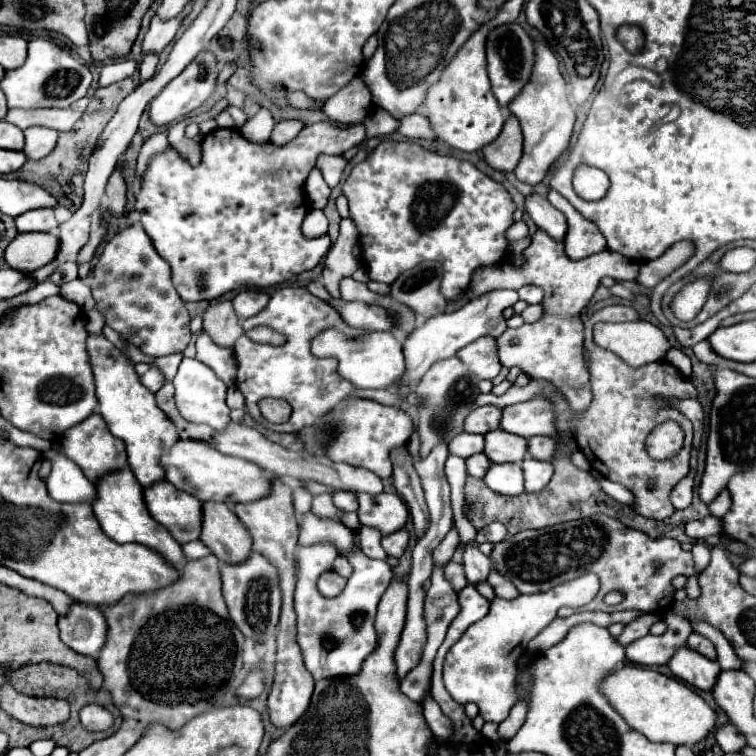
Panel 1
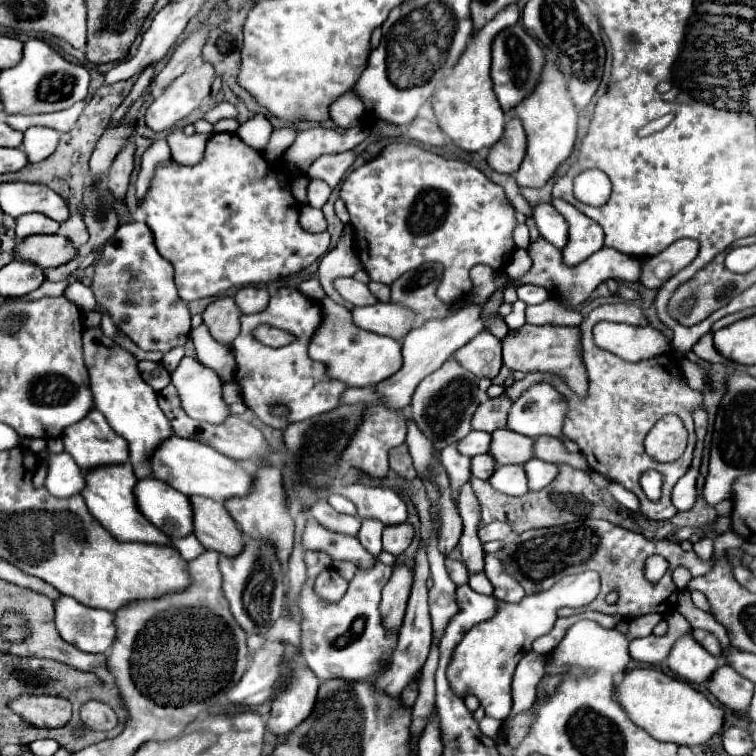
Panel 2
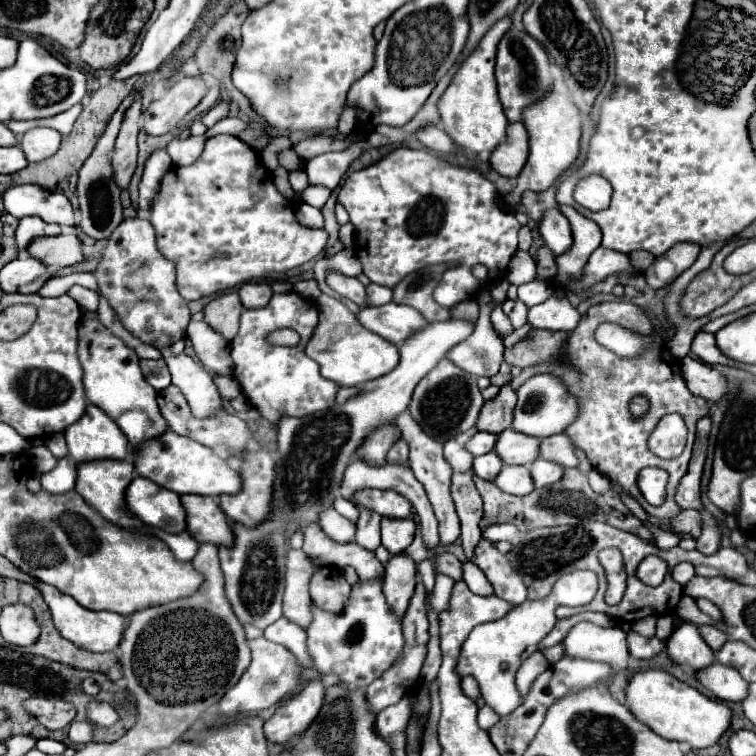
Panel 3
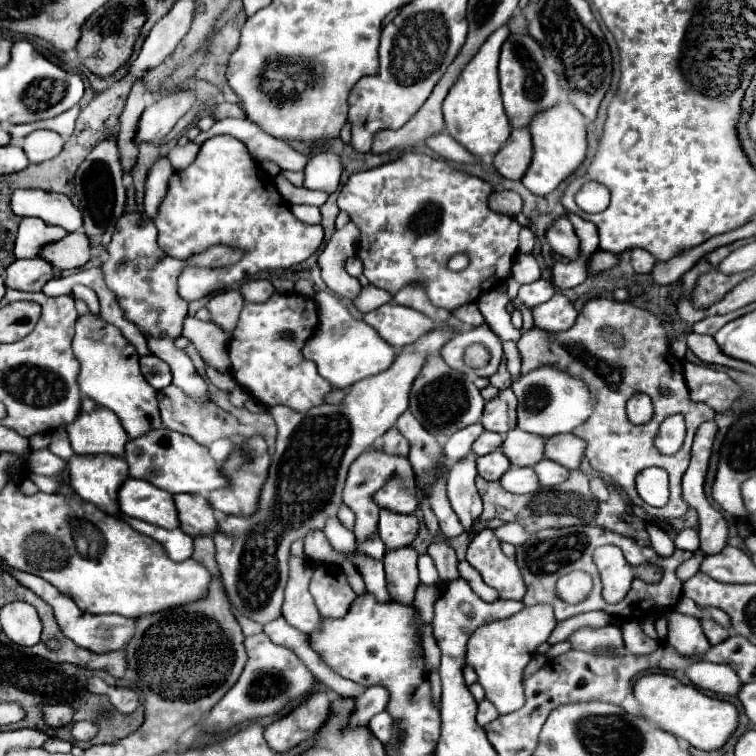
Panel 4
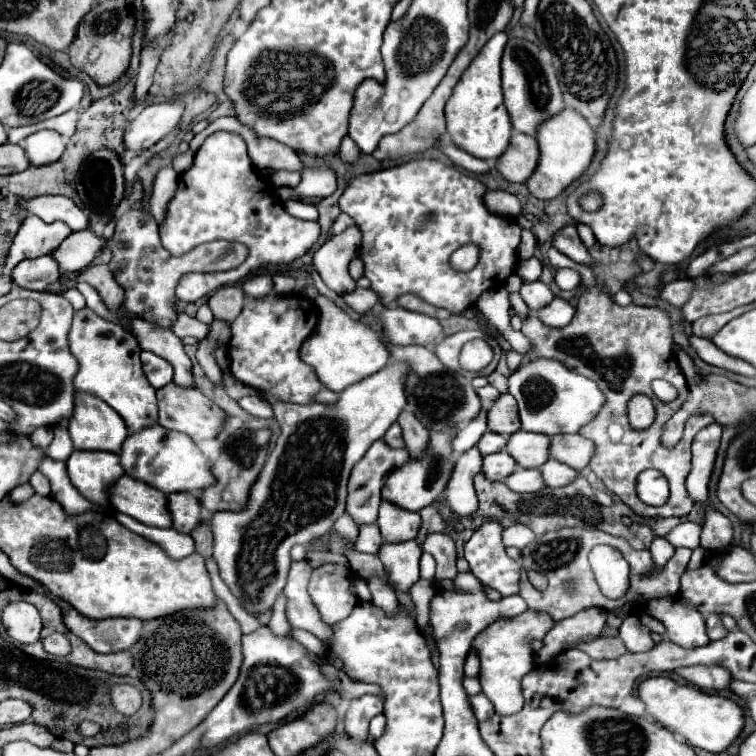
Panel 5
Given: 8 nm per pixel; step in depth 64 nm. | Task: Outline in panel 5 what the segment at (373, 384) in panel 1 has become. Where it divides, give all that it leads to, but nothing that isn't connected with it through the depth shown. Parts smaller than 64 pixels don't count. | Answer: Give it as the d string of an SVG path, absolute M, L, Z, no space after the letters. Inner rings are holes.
M318 294L314 302L318 306L318 326L316 332L312 332L312 336L308 336L308 340L302 344L300 358L306 364L312 364L320 382L326 388L342 392L350 384L356 384L370 374L376 374L390 362L390 350L374 328L364 322L352 320L336 302L322 294Z

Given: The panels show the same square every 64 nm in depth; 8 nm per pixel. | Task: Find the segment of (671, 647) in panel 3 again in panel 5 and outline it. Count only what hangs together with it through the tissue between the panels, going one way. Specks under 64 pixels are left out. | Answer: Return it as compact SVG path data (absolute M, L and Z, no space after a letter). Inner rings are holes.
M678 598L674 600L652 600L646 604L646 612L658 618L666 626L666 638L682 648L706 646L706 624L698 610L684 606Z

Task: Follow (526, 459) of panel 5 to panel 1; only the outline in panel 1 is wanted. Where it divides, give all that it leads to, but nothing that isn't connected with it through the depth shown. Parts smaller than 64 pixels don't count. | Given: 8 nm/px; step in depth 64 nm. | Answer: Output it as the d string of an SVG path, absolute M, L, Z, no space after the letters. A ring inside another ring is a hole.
M492 430L484 434L484 454L490 462L520 462L526 456L526 440L522 436Z

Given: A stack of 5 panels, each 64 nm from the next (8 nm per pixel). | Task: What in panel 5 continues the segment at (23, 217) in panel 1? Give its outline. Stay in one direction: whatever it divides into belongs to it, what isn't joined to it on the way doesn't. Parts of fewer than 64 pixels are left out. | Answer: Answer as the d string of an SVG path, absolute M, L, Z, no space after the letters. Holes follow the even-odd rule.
M26 216L8 252L6 268L10 270L12 266L16 266L26 258L38 258L50 254L70 234L72 230L60 222L46 224L38 216Z

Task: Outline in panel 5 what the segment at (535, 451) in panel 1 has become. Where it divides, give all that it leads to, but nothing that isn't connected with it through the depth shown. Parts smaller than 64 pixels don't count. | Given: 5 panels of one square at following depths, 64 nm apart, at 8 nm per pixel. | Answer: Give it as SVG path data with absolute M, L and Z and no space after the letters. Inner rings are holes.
M580 434L552 436L550 440L550 458L574 470L582 470L588 464L592 452L594 452L594 444Z

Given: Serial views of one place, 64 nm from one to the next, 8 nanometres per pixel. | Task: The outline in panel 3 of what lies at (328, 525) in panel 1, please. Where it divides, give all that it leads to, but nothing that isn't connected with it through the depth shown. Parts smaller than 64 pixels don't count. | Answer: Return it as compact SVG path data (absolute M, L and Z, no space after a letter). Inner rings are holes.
M310 522L308 528L304 528L302 550L310 558L318 558L324 564L332 564L338 568L352 566L352 568L356 568L356 572L362 580L380 578L384 574L384 566L378 562L374 552L358 546L356 542L340 544L340 542L332 540L330 536L324 534L324 530L316 522Z

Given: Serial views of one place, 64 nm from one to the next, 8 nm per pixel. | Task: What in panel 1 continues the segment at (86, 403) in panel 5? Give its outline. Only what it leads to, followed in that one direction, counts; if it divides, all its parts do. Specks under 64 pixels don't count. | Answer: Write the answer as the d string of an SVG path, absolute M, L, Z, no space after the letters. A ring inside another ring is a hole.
M94 414L94 416L86 418L84 422L68 428L68 432L64 432L60 444L62 444L62 452L72 462L76 462L82 468L84 476L92 484L98 484L104 476L112 474L112 472L118 472L118 470L122 470L122 468L128 466L124 442L120 438L116 438L116 436L110 434L110 430L108 430L108 426L106 426L106 422L104 422L104 418L100 414Z

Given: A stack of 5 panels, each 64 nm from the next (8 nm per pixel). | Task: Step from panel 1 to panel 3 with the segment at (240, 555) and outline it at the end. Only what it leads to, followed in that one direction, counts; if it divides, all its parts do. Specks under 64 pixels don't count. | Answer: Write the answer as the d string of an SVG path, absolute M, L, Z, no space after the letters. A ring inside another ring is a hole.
M182 496L182 504L186 508L188 532L198 542L210 542L216 546L232 548L234 546L234 530L218 502L210 496Z

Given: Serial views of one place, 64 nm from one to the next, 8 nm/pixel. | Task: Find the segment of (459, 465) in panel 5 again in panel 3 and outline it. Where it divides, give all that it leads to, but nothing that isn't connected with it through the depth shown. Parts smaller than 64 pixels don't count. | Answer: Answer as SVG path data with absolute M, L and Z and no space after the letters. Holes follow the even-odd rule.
M472 472L452 476L452 498L462 524L462 534L460 534L462 548L464 548L466 560L472 562L476 544L480 542L478 522L482 518L482 498L476 492L476 486L472 482Z

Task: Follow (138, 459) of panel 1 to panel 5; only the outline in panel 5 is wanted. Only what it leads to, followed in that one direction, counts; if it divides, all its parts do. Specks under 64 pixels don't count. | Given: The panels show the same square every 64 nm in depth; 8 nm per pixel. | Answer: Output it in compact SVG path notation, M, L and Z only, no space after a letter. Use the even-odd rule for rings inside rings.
M84 308L74 314L70 328L70 350L80 364L80 370L74 378L74 386L78 390L88 392L112 406L124 418L128 432L140 432L158 424L156 390L148 384L142 372L140 346L130 332L124 332L120 324L108 322Z

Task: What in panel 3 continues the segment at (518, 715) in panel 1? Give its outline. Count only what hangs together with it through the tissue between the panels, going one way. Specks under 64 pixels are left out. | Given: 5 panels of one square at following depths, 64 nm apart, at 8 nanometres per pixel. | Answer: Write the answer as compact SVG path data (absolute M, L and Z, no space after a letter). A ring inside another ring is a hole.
M534 652L532 656L528 656L524 660L520 670L516 672L516 688L518 688L520 696L522 696L522 700L530 694L530 688L532 688L534 680L548 668L550 668L550 664L548 664L548 660L544 658L542 652Z

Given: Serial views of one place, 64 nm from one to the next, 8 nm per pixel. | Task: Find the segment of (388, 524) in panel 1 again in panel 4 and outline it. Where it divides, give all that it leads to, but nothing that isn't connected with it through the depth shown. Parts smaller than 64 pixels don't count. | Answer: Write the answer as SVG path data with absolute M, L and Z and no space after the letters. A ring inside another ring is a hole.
M390 480L384 488L380 488L374 494L374 502L390 512L396 514L412 514L418 504L416 504L416 496L412 496L412 492L404 492L404 488L400 488L400 480Z

